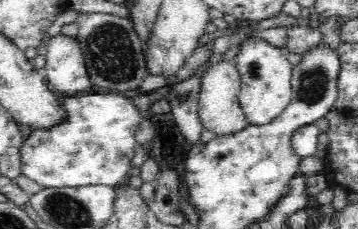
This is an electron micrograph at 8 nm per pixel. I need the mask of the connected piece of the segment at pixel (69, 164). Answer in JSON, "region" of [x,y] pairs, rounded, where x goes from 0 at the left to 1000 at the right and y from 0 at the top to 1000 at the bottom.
{"region":[[[265,393],[173,432],[193,524],[140,576],[89,576],[61,655],[61,755],[117,821],[215,821],[249,808],[335,808],[374,686],[374,633],[397,502],[363,428],[310,397]]]}

